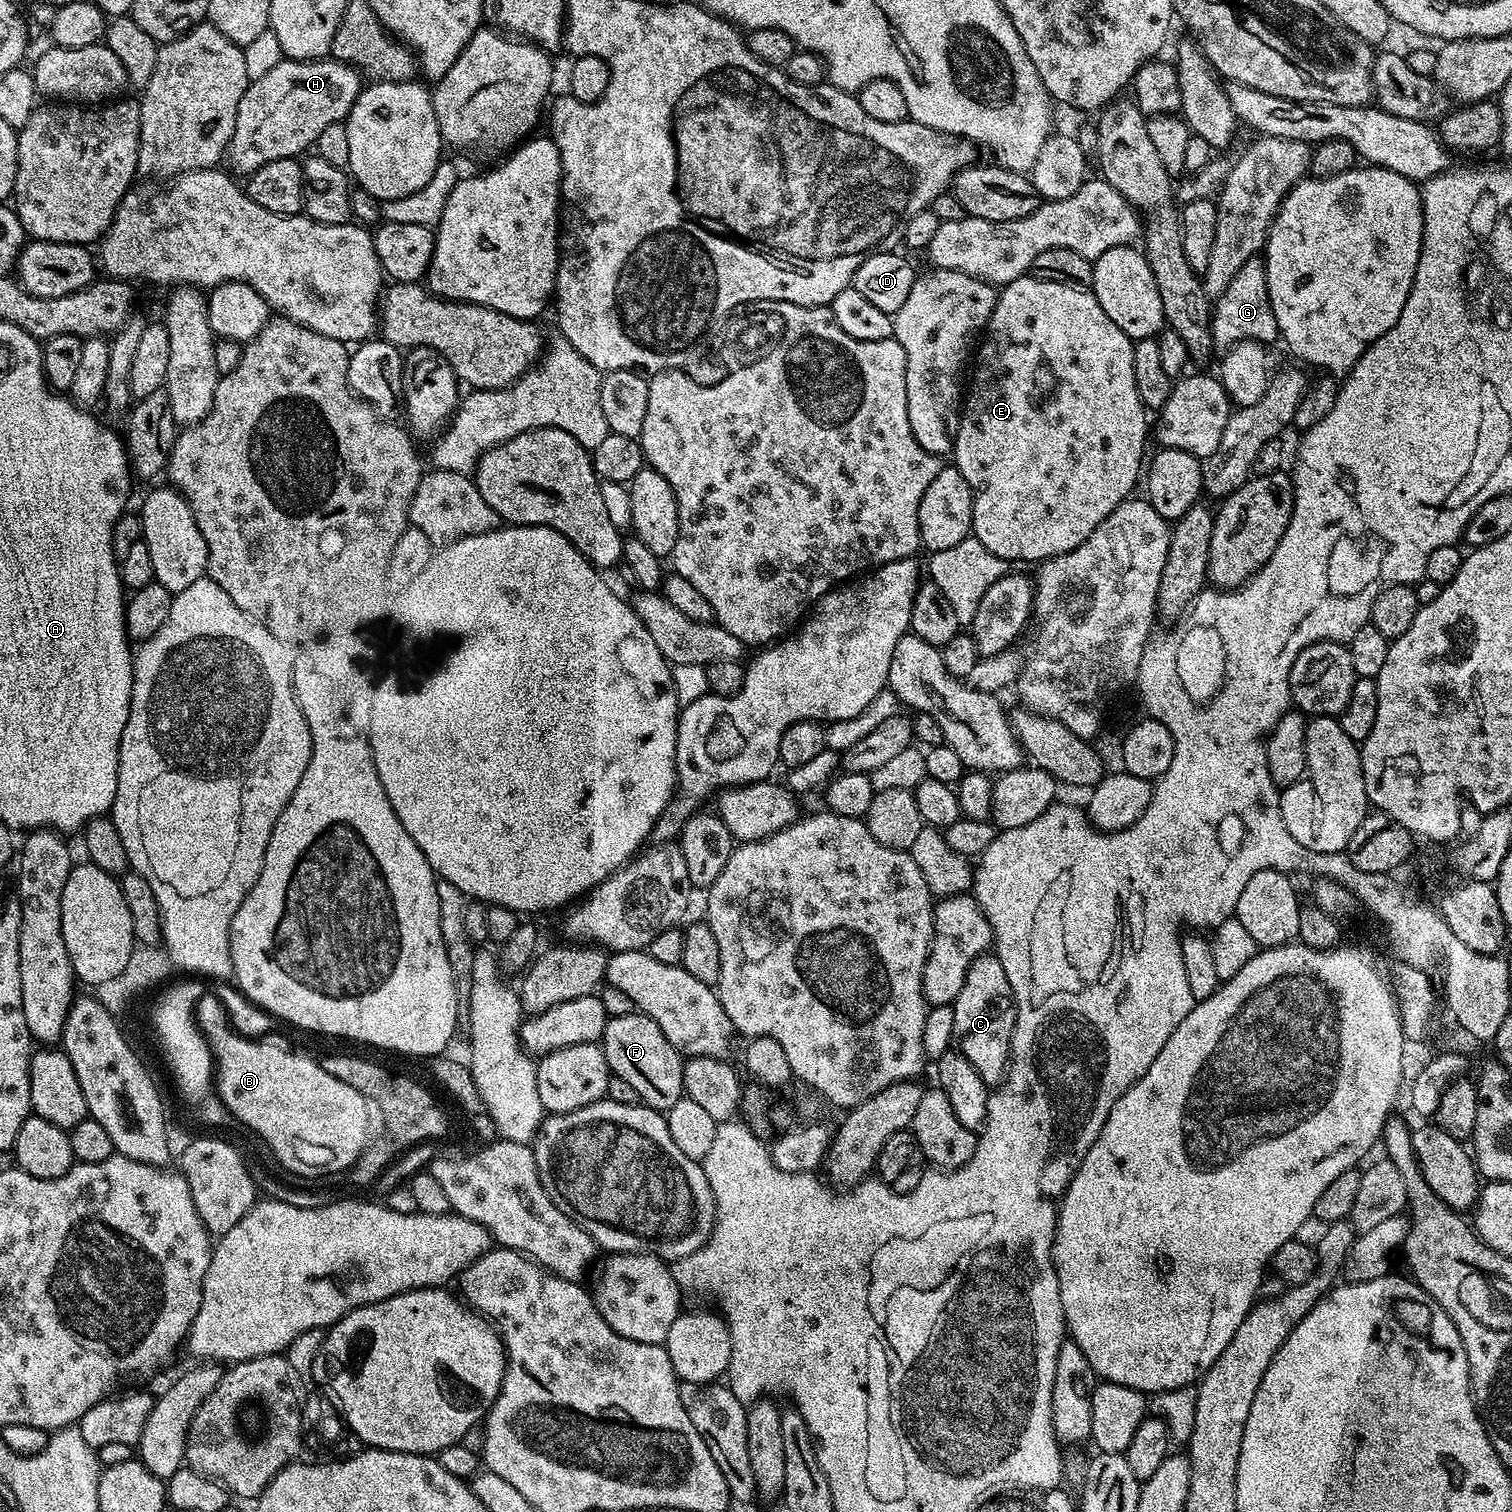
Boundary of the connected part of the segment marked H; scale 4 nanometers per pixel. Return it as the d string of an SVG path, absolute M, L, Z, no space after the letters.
M283 58L267 74L262 74L262 78L251 81L242 94L242 102L238 102L238 118L234 122L234 134L226 153L227 159L229 161L232 159L231 171L241 172L241 177L247 178L254 170L266 166L266 162L274 162L283 156L296 158L301 155L299 152L307 153L315 145L318 134L326 130L326 126L339 124L348 119L361 87L360 73L348 64L342 63L341 60Z

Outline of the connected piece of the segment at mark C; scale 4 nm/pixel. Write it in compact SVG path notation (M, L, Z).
M994 954L978 957L966 974L966 982L962 990L958 990L958 998L952 1004L954 1014L955 1051L965 1056L967 1062L974 1066L984 1085L996 1086L1004 1079L1008 1070L1008 1061L1012 1054L1012 1035L1016 1025L1016 1006L1012 998L1010 978L1006 978L1006 970L1002 970L1002 962Z

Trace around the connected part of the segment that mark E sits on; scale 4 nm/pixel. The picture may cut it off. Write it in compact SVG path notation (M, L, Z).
M1025 274L1014 282L1003 285L999 289L996 305L988 320L988 327L983 333L984 341L980 344L980 353L975 353L976 369L972 372L972 385L967 385L966 399L962 404L960 425L956 435L954 449L954 465L962 472L962 477L973 492L973 524L971 535L990 554L1002 558L1006 562L1012 560L1036 560L1043 562L1066 554L1090 534L1105 520L1113 510L1133 495L1132 487L1136 479L1141 479L1142 465L1145 463L1144 443L1150 440L1150 420L1147 420L1144 403L1138 398L1138 386L1134 382L1134 341L1110 318L1106 318L1106 310L1098 306L1098 298L1091 290L1062 286L1058 282L1040 280L1035 274Z

